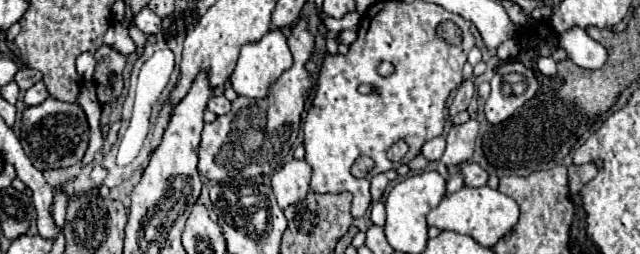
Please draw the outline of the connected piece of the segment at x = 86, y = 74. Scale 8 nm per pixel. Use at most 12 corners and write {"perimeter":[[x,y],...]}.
{"perimeter":[[82,54],[76,70],[80,80],[92,80],[94,56]]}

